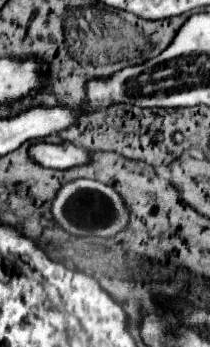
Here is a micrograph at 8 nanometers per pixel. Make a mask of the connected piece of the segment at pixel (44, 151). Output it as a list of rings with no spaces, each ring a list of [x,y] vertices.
[[[36,142],[28,148],[28,156],[44,168],[60,168],[60,170],[88,162],[88,152],[84,152],[82,148],[76,148],[70,142],[64,142],[64,144]]]

